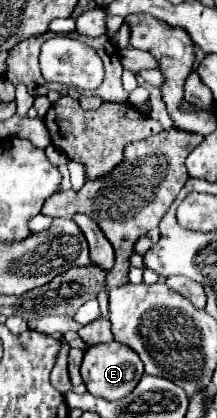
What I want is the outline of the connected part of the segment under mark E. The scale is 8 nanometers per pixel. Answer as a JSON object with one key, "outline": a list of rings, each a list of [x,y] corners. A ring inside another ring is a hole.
{"outline":[[[111,341],[105,345],[101,343],[101,345],[93,345],[93,347],[85,349],[85,357],[81,363],[81,377],[83,377],[87,391],[95,397],[101,397],[107,401],[121,399],[135,389],[141,375],[143,375],[143,363],[139,359],[139,355],[117,341]]]}

